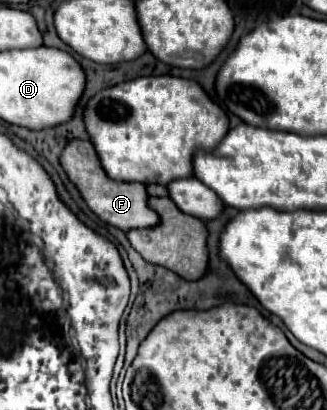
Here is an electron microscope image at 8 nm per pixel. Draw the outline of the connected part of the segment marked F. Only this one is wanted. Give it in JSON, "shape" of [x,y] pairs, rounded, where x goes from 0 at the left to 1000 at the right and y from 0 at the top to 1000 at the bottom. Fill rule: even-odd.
{"shape":[[[226,339],[190,373],[190,407],[202,412],[208,432],[232,446],[232,456],[245,461],[257,490],[269,495],[269,505],[324,544],[373,559],[373,563],[404,563],[404,559],[459,559],[477,554],[483,524],[471,520],[471,510],[453,505],[453,466],[440,446],[367,446],[349,441],[324,427],[324,417],[306,402],[306,383],[287,363],[287,354],[275,344],[245,344]]]}

